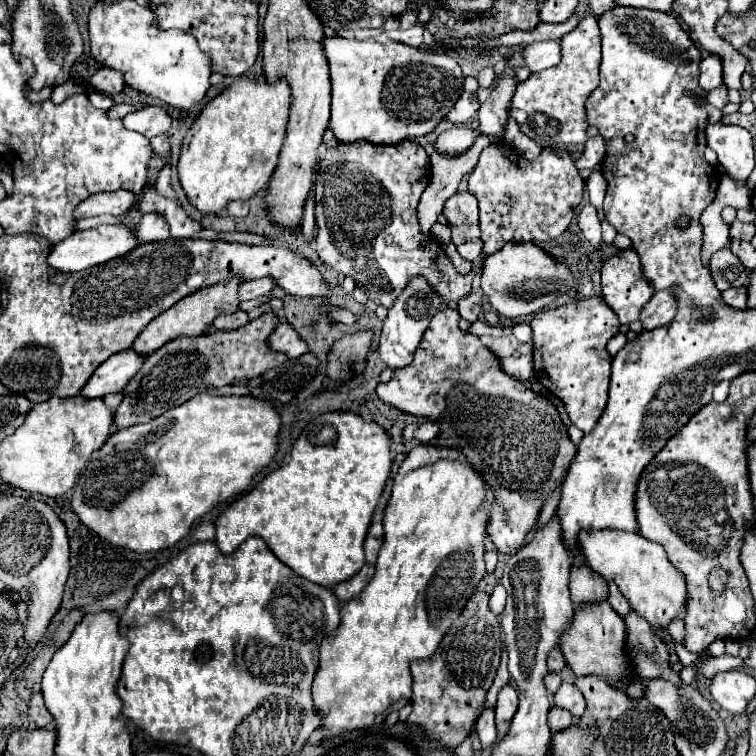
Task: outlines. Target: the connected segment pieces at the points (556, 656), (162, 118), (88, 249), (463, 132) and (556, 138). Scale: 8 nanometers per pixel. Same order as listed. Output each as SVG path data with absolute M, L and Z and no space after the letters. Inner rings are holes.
M553 649L551 653L549 653L549 671L553 671L553 673L559 673L567 663L565 663L565 657L563 657L563 653L561 653L561 649Z
M143 107L123 117L123 125L145 137L155 137L171 129L171 115L163 107Z
M101 225L97 229L77 231L77 233L73 233L73 237L67 237L65 241L61 241L61 245L53 245L51 255L49 255L49 265L59 269L59 271L83 271L83 269L101 265L109 259L123 257L129 251L133 251L135 247L139 247L139 241L137 241L137 235L129 227L125 227L125 225Z
M453 125L451 129L445 129L437 141L435 141L435 151L437 153L447 153L447 155L459 155L465 153L475 139L479 137L479 131L473 129L471 125Z
M595 17L583 19L571 33L561 39L561 63L533 73L527 81L519 83L509 113L517 119L521 131L537 141L539 147L559 147L559 143L585 143L587 141L587 97L599 85L601 65L601 33Z

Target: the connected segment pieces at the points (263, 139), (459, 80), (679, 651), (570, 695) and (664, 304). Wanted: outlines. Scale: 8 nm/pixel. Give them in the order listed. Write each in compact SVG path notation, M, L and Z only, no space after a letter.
M255 77L237 79L203 107L183 139L177 165L181 187L193 207L201 213L217 213L227 201L249 199L269 183L285 141L289 105L287 81Z
M327 37L323 39L323 49L329 59L331 71L331 123L329 129L341 143L353 143L359 139L393 145L403 139L417 139L431 133L453 109L457 99L463 93L463 71L459 63L445 55L427 51L421 47L409 47L405 43L391 41L387 37L355 41L345 37Z
M675 642L675 652L676 654L678 655L681 663L684 665L684 666L689 666L691 665L693 662L695 662L698 657L700 656L700 653L698 654L693 654L693 653L690 653L689 651L687 651L685 649L685 647L680 644L679 642Z
M563 683L553 695L553 703L563 709L569 709L575 717L581 717L585 711L585 697L573 683Z
M671 289L657 291L649 305L641 311L641 321L645 329L657 329L663 325L669 325L677 313L677 297Z

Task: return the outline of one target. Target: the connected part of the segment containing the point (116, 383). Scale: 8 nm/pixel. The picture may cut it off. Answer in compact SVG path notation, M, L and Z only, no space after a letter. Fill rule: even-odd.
M125 349L115 355L111 355L103 365L93 373L93 377L87 381L85 389L81 389L81 395L85 397L103 397L113 391L121 391L133 375L143 367L145 355L137 353L135 349Z

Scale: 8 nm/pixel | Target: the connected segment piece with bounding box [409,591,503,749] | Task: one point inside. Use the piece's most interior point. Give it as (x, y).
(449, 688)

